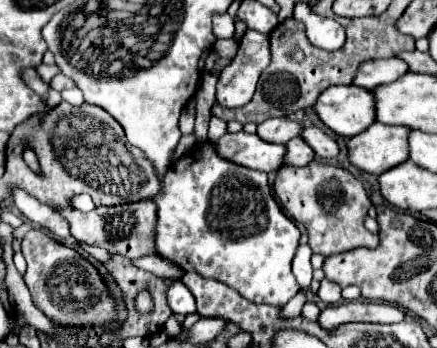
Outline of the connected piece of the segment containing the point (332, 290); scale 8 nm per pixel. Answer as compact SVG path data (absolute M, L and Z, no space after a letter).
M324 278L320 282L318 297L320 297L320 301L324 301L324 303L338 303L338 301L340 301L340 291L342 291L340 285L336 285L336 283L332 283L332 281Z

